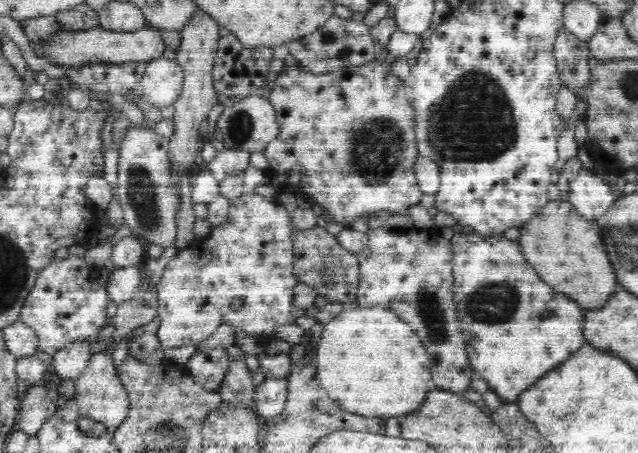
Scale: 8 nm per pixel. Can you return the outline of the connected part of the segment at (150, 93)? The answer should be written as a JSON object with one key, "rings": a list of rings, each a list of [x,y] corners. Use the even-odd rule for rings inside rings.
{"rings":[[[160,55],[148,62],[136,91],[154,107],[163,108],[180,97],[184,85],[184,72],[176,59]]]}

